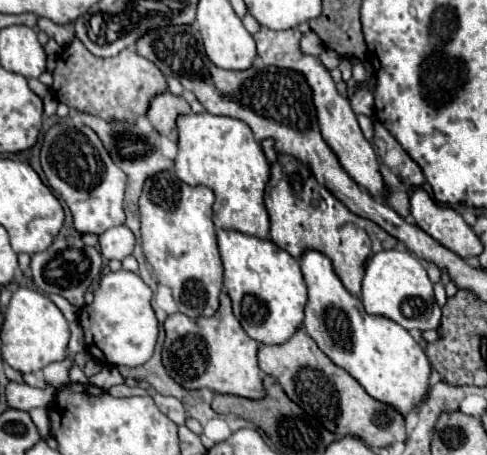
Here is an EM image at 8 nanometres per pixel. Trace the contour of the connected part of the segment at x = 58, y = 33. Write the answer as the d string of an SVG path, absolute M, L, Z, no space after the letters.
M39 17L37 25L39 25L39 29L41 29L41 31L45 31L49 37L53 37L61 47L67 47L67 45L75 39L75 35L73 35L73 33L69 33L69 29L67 29L65 25L57 25L57 23L53 23L51 19Z

